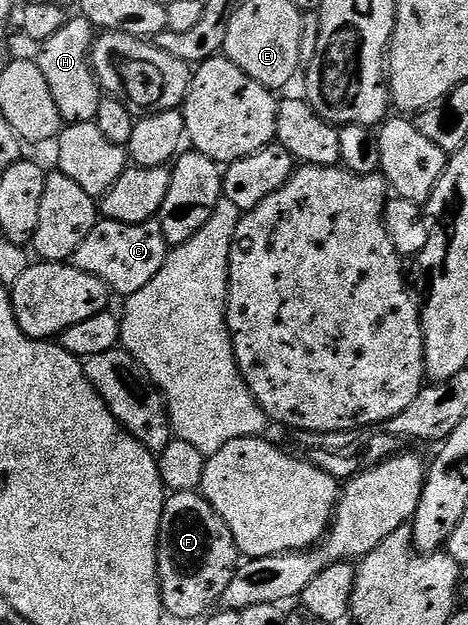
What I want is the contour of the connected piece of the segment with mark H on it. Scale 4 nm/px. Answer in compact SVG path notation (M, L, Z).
M82 16L68 17L65 28L61 32L53 32L49 40L38 47L37 61L45 81L49 83L49 92L53 92L53 100L57 104L57 112L63 117L64 123L94 122L99 102L105 95L91 69L91 47L97 37L95 27Z

